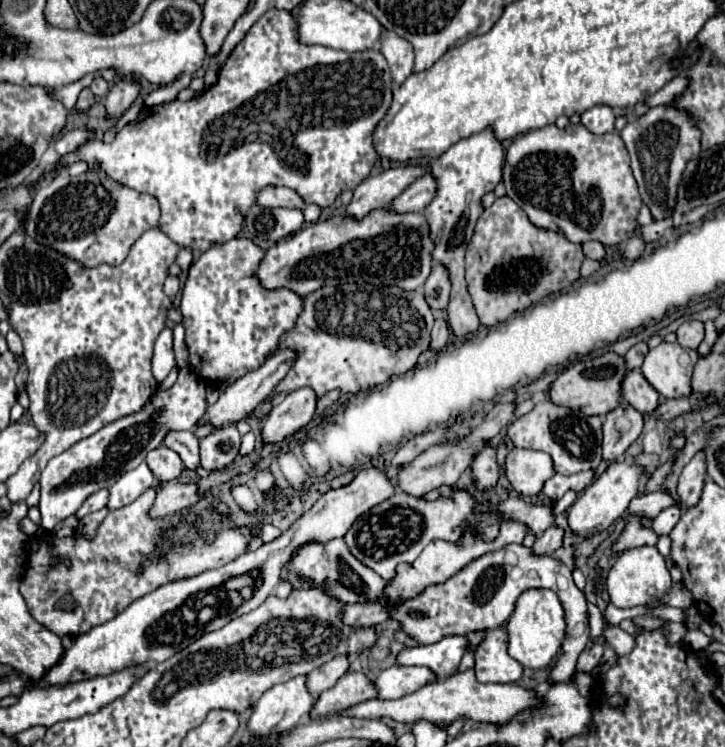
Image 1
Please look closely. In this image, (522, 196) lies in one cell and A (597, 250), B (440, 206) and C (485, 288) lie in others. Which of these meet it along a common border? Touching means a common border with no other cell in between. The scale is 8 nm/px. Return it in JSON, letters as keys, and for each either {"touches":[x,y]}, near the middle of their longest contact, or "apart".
{"A":{"touches":[597,241]},"B":{"touches":[502,166]},"C":{"touches":[537,225]}}

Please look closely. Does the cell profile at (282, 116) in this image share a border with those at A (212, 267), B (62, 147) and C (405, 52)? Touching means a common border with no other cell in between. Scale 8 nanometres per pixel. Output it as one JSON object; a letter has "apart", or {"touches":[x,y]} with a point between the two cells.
{"A":{"touches":[220,242]},"B":{"touches":[74,149]},"C":{"touches":[388,67]}}

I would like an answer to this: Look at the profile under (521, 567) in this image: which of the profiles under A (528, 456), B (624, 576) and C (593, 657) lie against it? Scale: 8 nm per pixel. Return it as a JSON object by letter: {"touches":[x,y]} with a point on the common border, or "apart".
{"A":"apart","B":"apart","C":{"touches":[581,652]}}

